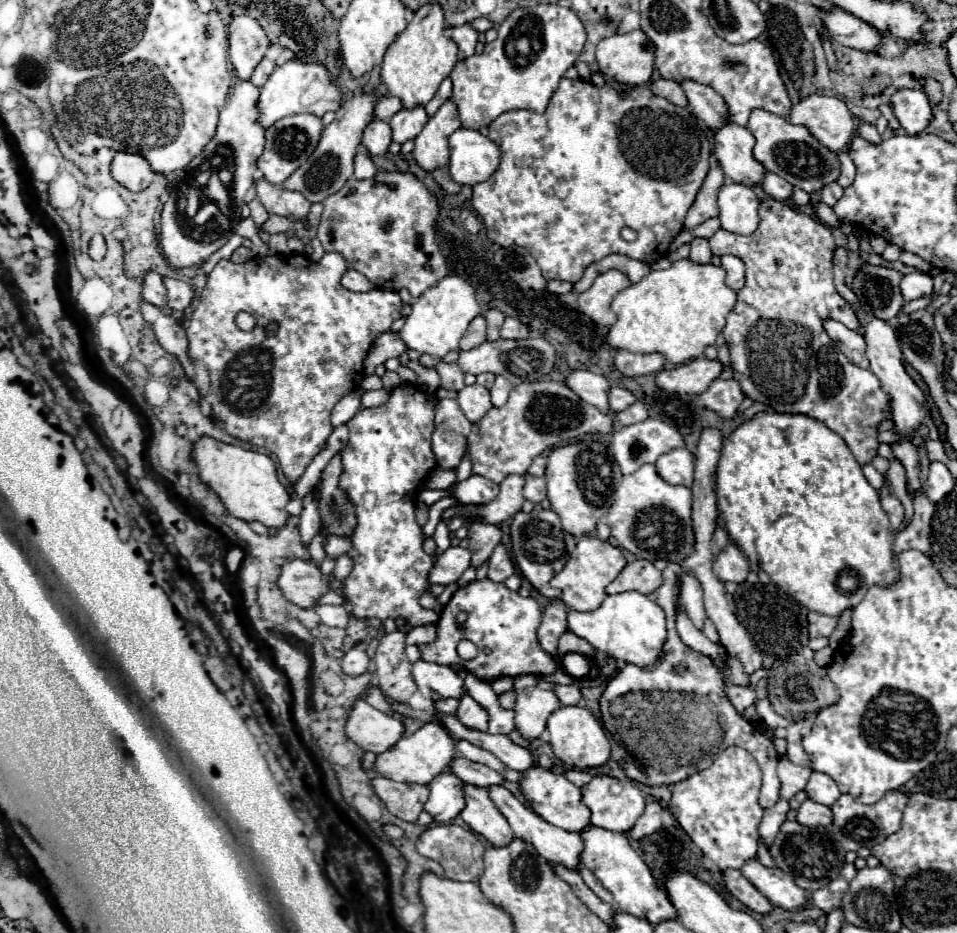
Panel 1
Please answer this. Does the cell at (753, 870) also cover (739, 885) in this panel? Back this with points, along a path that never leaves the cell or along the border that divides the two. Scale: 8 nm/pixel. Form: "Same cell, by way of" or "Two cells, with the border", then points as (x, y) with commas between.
Two cells, with the border (740, 869), (743, 876), (767, 896), (771, 904), (774, 905)

